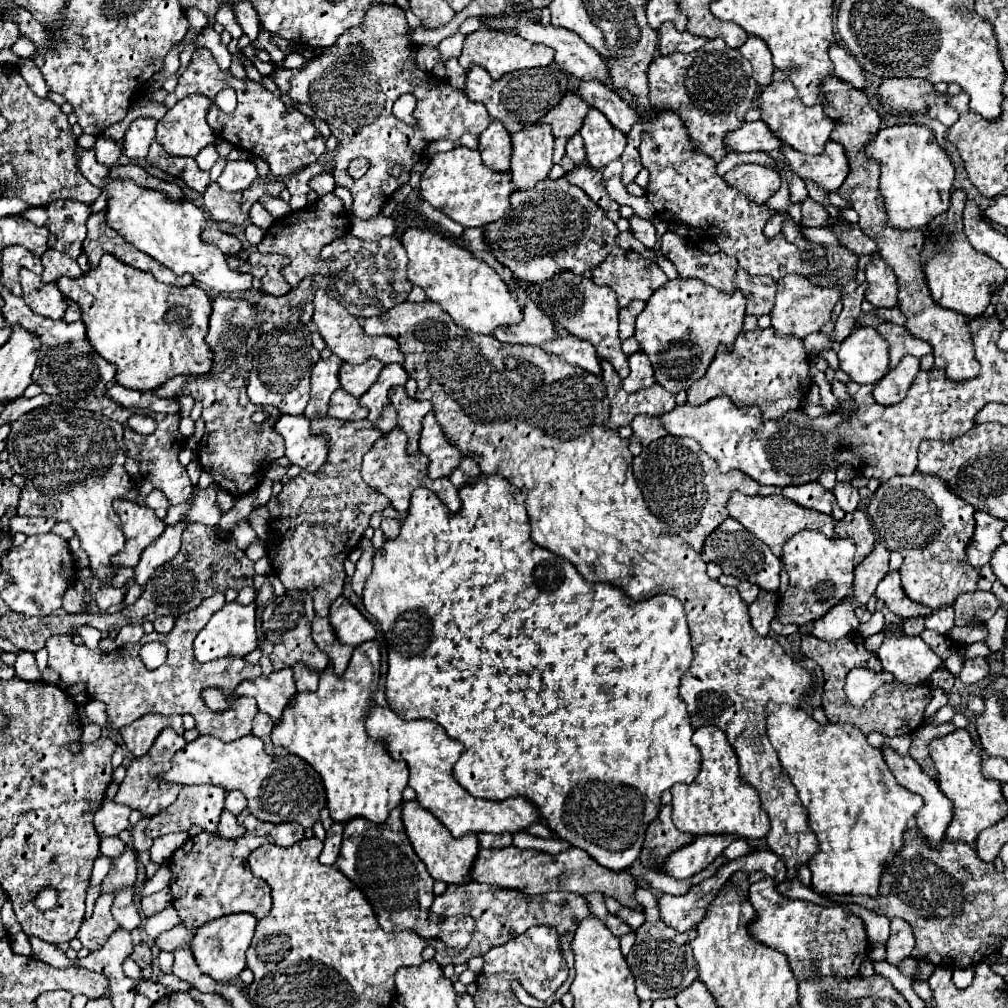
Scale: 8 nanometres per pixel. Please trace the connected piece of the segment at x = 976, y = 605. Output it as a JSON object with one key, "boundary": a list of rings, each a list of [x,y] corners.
{"boundary":[[[974,591],[974,593],[962,593],[954,601],[956,611],[956,625],[970,625],[974,619],[988,621],[996,609],[1000,607],[1000,601],[990,591]]]}

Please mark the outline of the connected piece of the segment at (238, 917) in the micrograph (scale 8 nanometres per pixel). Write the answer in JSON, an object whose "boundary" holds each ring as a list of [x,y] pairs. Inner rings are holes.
{"boundary":[[[234,913],[198,927],[190,949],[202,973],[210,975],[214,981],[230,981],[238,977],[240,971],[246,967],[246,951],[250,947],[256,923],[258,919],[250,913]]]}

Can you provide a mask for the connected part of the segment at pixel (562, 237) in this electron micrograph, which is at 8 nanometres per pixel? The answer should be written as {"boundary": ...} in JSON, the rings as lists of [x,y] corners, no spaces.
{"boundary":[[[546,177],[534,189],[514,191],[506,215],[484,227],[484,243],[490,255],[508,267],[514,277],[528,283],[550,279],[558,271],[586,273],[594,269],[616,247],[618,235],[616,223],[582,189],[570,185],[566,177]]]}

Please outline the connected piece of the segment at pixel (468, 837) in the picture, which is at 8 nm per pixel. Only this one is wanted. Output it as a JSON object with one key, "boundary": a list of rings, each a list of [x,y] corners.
{"boundary":[[[416,799],[402,803],[402,823],[404,823],[406,835],[416,851],[416,855],[424,861],[424,865],[428,867],[428,871],[434,879],[444,881],[444,883],[466,883],[468,881],[468,871],[480,849],[474,833],[466,833],[458,839],[452,837],[448,833],[448,829],[430,811],[420,807],[420,803]]]}

